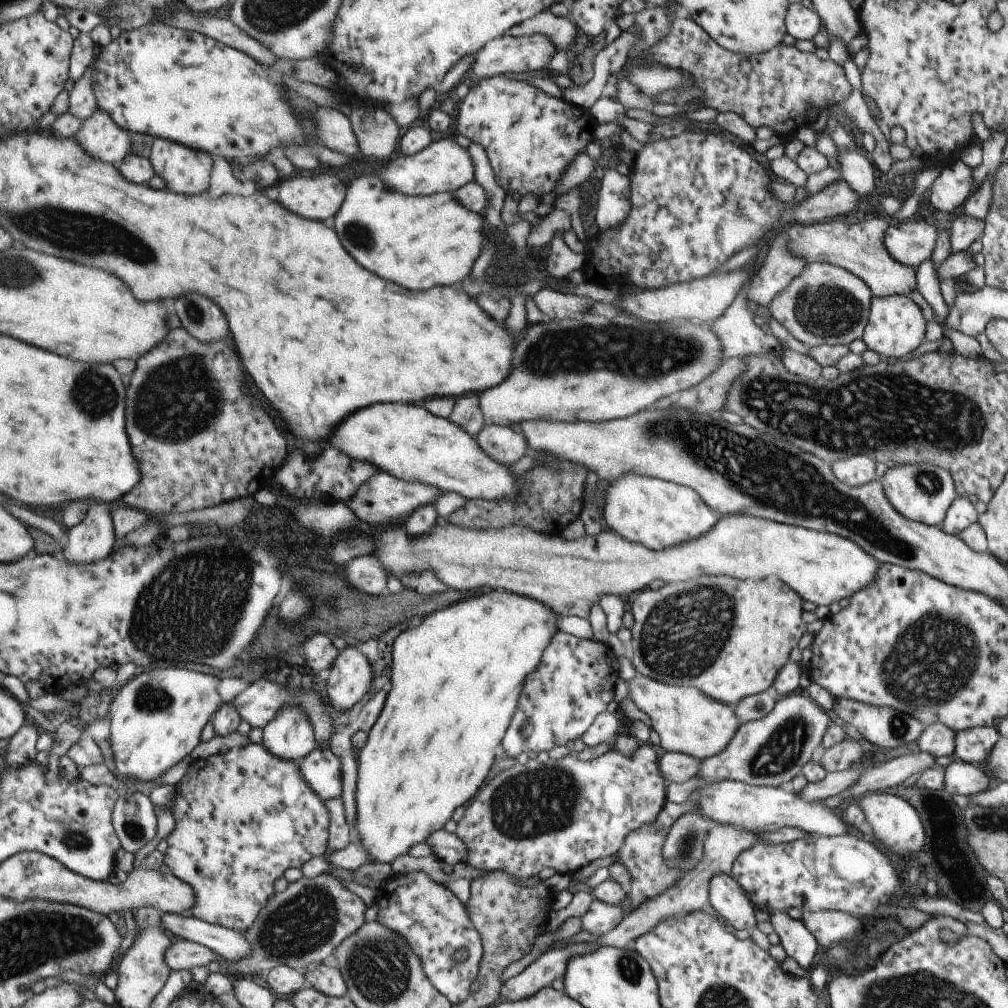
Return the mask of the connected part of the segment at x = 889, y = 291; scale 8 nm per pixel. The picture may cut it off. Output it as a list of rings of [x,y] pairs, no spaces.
[[[878,218],[864,222],[832,220],[809,225],[790,222],[787,226],[786,231],[790,240],[786,246],[792,256],[798,256],[800,260],[806,260],[808,263],[827,262],[845,268],[868,284],[874,297],[908,296],[909,293],[918,291],[916,269],[894,260],[884,246],[884,234],[888,230],[886,220]]]

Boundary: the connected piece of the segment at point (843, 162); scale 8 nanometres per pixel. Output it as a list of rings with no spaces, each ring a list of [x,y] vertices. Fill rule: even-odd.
[[[838,150],[836,160],[842,166],[841,178],[848,182],[848,186],[858,194],[864,196],[872,194],[875,190],[874,166],[870,159],[866,158],[862,152],[854,150]]]

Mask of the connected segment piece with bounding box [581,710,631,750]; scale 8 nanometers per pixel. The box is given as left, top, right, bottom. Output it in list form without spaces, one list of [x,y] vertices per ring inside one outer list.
[[[606,710],[598,714],[590,728],[581,736],[581,740],[586,747],[598,746],[604,742],[609,750],[615,750],[616,740],[630,732],[631,727],[623,716],[619,713],[611,714]]]

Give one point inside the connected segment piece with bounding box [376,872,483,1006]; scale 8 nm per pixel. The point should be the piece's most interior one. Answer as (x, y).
(435, 923)

